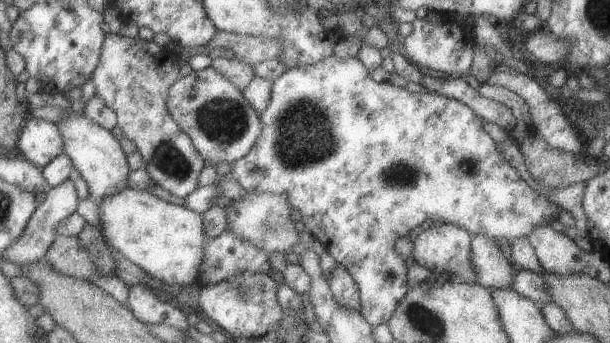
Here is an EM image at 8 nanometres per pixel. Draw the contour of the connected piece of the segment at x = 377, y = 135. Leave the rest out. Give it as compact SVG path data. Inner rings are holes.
M331 54L310 65L291 67L272 82L269 104L259 115L262 122L262 134L247 155L232 162L230 171L232 177L245 191L275 193L276 195L283 193L288 198L292 208L301 212L301 221L304 223L305 230L316 238L321 249L325 249L353 277L360 294L359 314L372 327L386 323L409 290L405 277L407 271L405 257L397 254L393 246L397 238L407 236L409 230L415 226L425 220L431 220L432 223L458 226L471 235L485 235L494 240L506 238L510 242L513 239L527 237L535 227L549 225L549 220L557 219L558 212L562 211L561 207L531 189L518 177L517 172L503 159L500 148L496 148L494 140L482 129L481 118L468 106L442 94L414 93L405 87L391 85L387 81L378 84L369 77L369 71L357 57L340 59Z

